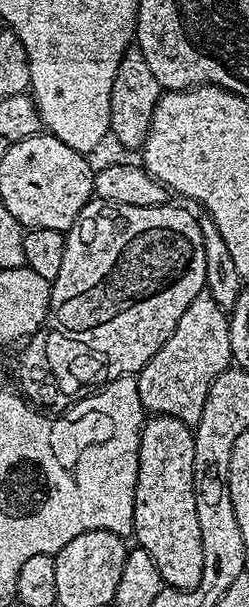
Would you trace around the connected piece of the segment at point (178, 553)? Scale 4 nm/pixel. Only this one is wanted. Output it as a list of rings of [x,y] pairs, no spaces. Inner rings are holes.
[[[150,414],[141,429],[139,473],[135,485],[132,538],[151,553],[164,586],[177,591],[195,590],[203,575],[203,546],[196,516],[193,470],[194,428],[175,417]]]

